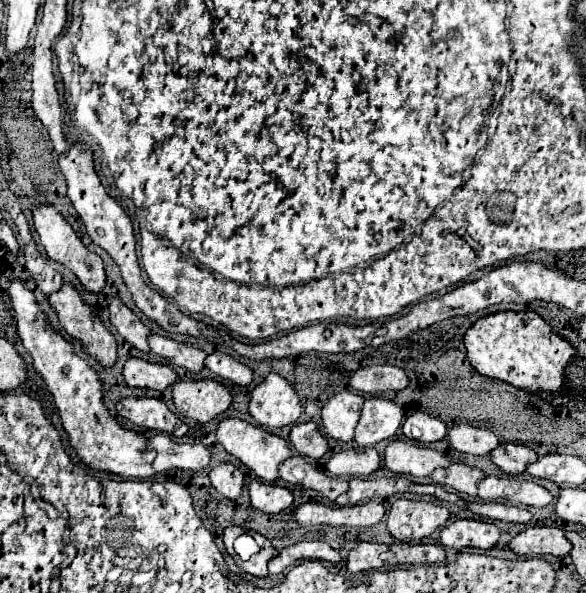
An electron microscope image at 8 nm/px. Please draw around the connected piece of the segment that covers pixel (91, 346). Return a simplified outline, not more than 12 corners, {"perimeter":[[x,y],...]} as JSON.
{"perimeter":[[71,284],[49,296],[61,326],[101,366],[117,342]]}

